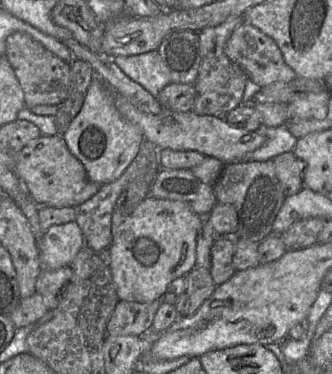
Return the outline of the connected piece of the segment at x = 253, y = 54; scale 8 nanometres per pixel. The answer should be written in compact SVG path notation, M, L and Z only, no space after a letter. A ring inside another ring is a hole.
M247 22L240 23L235 28L226 43L225 53L247 74L250 81L260 87L280 81L291 81L298 77L296 72L285 62L276 42Z

